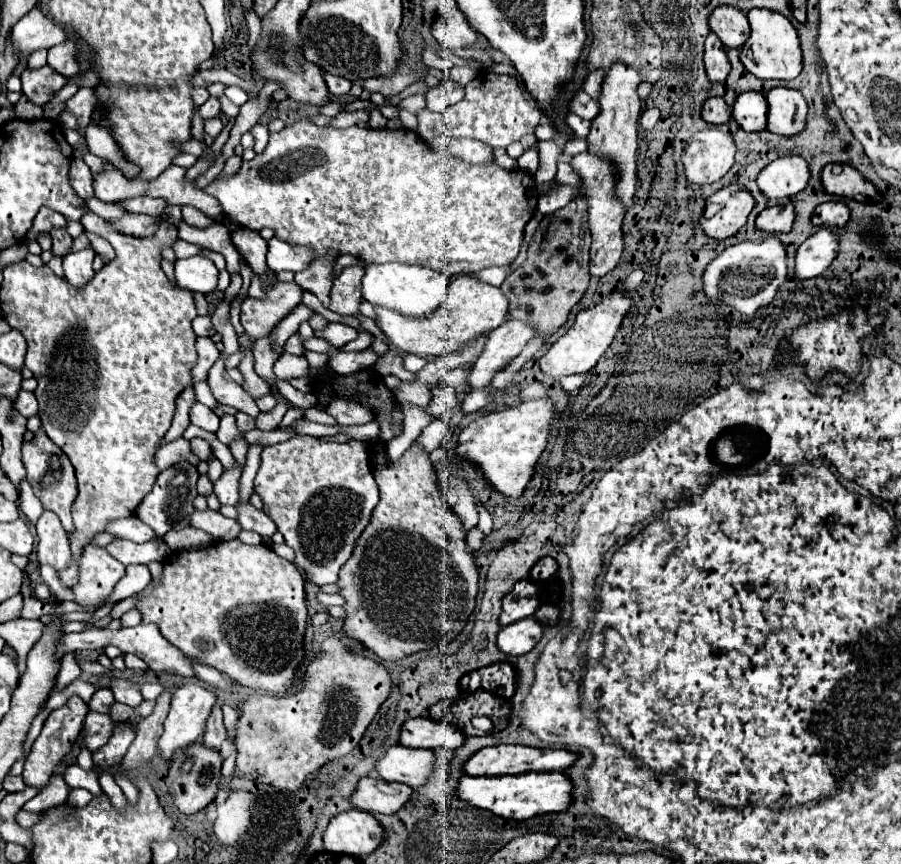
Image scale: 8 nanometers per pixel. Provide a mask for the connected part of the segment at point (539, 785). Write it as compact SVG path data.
M560 771L552 773L522 773L522 775L502 775L502 777L468 777L462 775L456 783L456 797L472 807L490 811L504 819L530 819L542 813L566 811L572 801L572 785L568 777Z

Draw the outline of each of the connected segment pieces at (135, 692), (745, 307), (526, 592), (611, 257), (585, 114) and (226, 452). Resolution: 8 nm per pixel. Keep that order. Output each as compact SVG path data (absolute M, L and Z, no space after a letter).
M112 678L111 685L115 701L130 707L136 707L143 701L139 684L120 678Z
M766 237L762 241L744 241L726 247L702 273L702 291L708 299L728 305L732 311L752 317L762 305L772 303L778 287L786 279L786 251L778 237Z
M522 579L514 585L514 589L502 599L502 615L500 615L500 625L510 625L514 621L520 621L524 617L534 615L534 611L538 609L540 599L538 599L538 587L528 581Z
M580 153L572 157L570 161L572 169L580 175L584 181L584 195L588 203L588 223L592 231L592 247L590 247L590 273L596 277L604 277L610 273L622 255L622 219L624 219L624 209L614 197L614 169L598 159L596 155Z
M578 89L576 95L572 97L568 109L570 109L570 113L576 113L582 119L594 119L600 111L600 105L598 105L598 101L590 99L582 89Z
M210 433L210 439L212 439L212 441L208 441L208 443L210 443L210 447L212 447L212 453L222 461L224 469L232 467L235 460L232 453L230 453L230 449L228 449L224 443L220 443L220 439L218 439L214 433Z

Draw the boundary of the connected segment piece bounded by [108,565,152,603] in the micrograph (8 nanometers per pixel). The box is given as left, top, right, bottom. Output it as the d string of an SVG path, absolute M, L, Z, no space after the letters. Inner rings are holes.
M132 565L126 569L126 575L118 581L118 585L114 587L114 591L108 599L118 603L124 597L144 591L150 585L150 581L152 581L152 575L148 571L148 565Z

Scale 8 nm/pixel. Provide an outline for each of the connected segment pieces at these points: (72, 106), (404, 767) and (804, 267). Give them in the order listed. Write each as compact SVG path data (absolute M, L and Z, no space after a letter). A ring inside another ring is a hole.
M82 87L82 89L78 89L78 93L74 95L74 97L70 97L66 103L64 103L64 111L68 111L68 113L72 113L74 117L76 117L76 121L78 121L78 125L76 125L76 133L80 135L80 137L84 137L84 133L86 133L86 127L90 125L90 115L92 115L92 111L94 111L94 91L90 89L90 87Z
M396 745L386 749L382 759L376 759L374 771L382 781L406 783L416 789L434 771L434 751Z
M826 227L810 235L796 251L796 279L812 279L832 263L838 253L838 239Z

